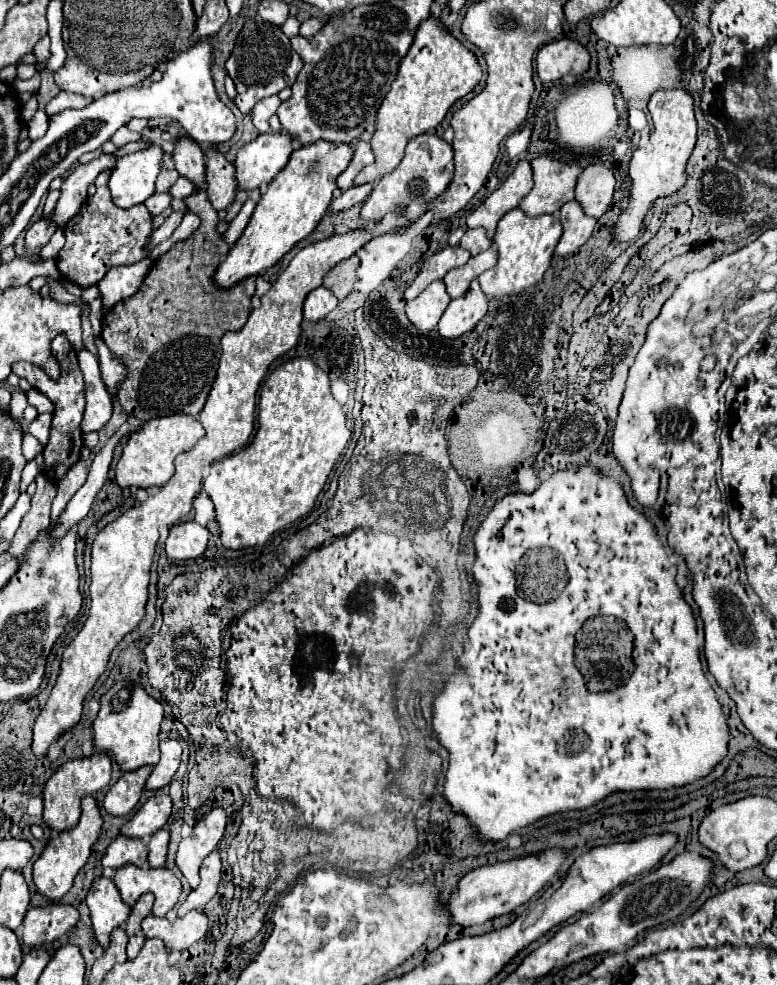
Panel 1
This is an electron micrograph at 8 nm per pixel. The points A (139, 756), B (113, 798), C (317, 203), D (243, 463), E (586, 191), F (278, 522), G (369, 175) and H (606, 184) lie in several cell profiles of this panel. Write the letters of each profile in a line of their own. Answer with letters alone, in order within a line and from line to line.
A
B
C
D F
E H
G

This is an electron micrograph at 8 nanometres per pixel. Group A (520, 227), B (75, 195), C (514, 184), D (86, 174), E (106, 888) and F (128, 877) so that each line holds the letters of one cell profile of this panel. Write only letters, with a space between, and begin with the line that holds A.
A
B D
C
E
F

